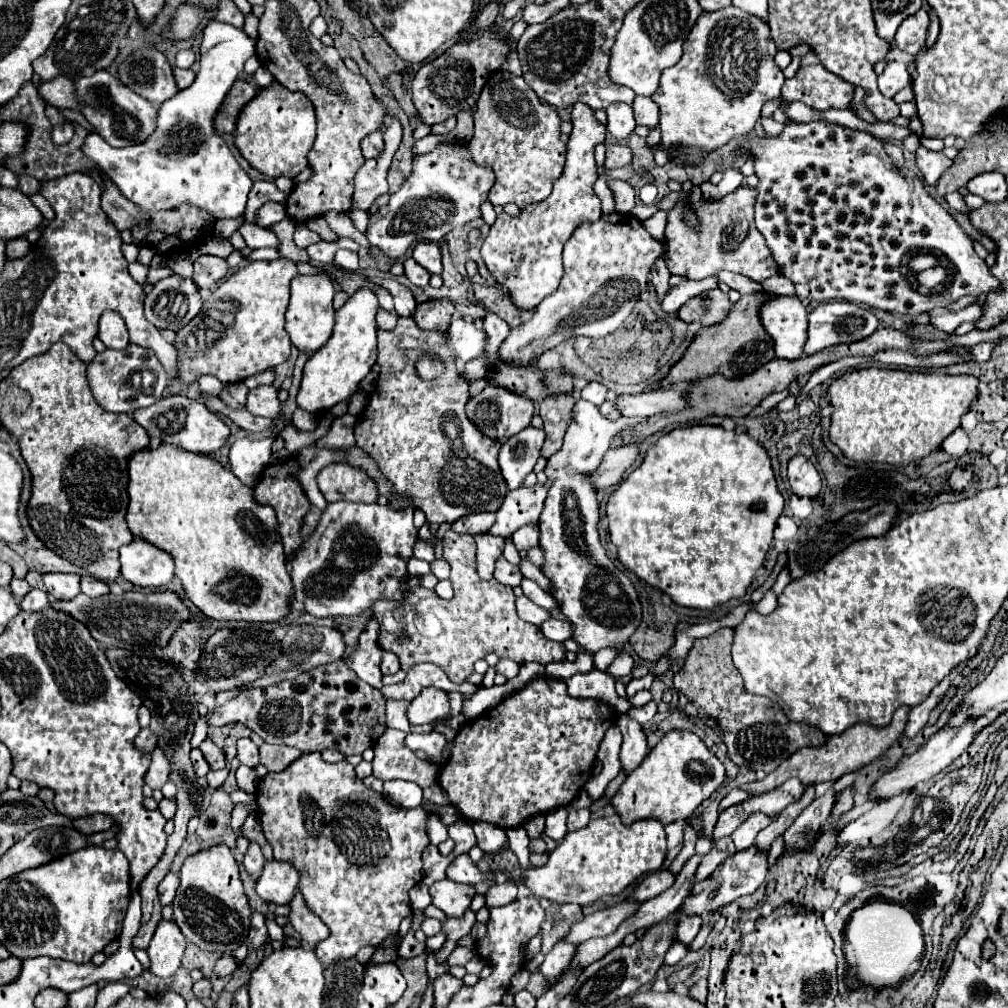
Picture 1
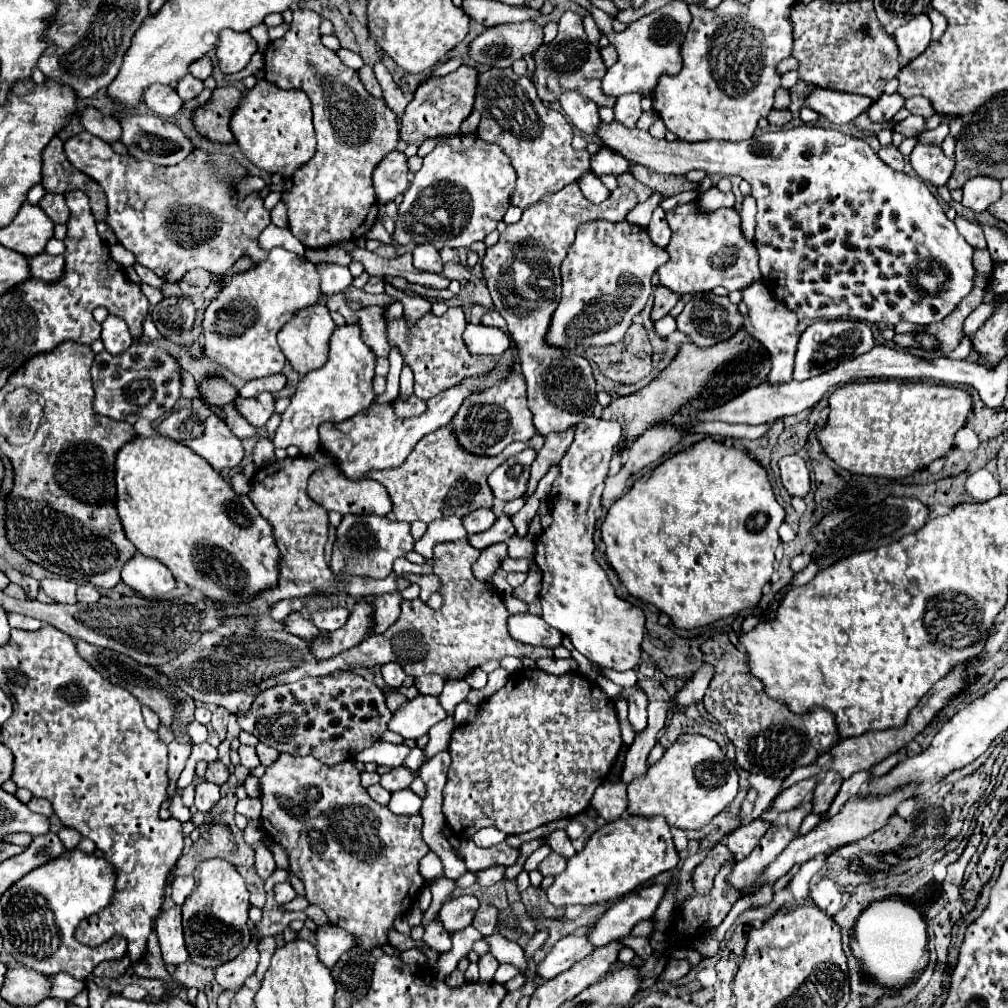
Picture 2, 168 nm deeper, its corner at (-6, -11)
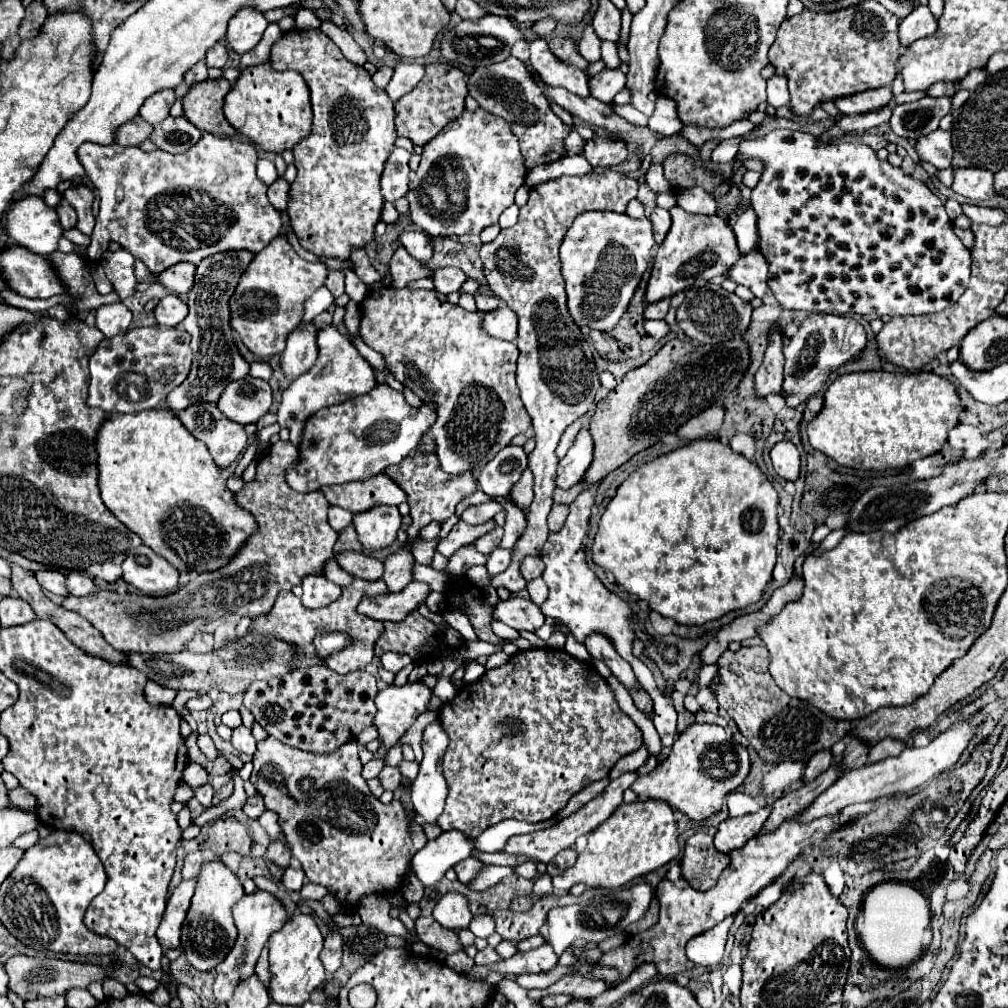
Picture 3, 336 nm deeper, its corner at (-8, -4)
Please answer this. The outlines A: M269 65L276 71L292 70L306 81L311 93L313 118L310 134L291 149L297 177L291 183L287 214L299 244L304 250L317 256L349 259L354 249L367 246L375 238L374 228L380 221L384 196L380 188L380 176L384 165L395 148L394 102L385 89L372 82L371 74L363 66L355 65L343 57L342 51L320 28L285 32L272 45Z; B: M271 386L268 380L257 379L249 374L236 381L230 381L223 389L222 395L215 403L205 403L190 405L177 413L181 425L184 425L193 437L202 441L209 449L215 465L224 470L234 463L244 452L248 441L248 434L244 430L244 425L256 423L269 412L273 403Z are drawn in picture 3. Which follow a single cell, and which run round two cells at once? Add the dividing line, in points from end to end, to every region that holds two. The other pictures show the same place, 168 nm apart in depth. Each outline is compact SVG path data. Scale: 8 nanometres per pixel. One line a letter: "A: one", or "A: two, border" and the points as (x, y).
A: one
B: two, border (216, 404), (216, 407), (231, 420), (243, 425)

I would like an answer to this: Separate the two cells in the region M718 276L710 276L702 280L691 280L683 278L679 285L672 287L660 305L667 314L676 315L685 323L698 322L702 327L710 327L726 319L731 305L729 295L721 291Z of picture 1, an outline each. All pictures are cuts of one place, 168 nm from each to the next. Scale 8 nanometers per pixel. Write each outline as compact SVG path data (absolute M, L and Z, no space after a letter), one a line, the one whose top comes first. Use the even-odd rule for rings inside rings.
M710 276L702 280L691 280L683 278L679 285L672 287L660 305L667 314L676 315L678 309L685 305L686 301L719 286L718 276Z
M720 288L700 293L686 301L676 316L685 323L698 322L702 327L710 327L726 319L731 305L729 295Z

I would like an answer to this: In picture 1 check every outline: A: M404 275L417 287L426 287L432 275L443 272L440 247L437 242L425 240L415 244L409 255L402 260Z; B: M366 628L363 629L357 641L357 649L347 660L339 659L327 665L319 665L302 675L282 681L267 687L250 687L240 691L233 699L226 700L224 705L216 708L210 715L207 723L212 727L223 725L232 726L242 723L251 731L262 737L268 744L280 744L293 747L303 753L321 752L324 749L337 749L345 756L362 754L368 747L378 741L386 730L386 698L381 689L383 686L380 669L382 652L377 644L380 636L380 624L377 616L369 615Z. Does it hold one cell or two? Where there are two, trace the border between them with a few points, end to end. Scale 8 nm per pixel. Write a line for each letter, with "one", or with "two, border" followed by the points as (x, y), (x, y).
A: two, border (409, 253), (420, 264), (432, 274)
B: two, border (346, 660), (345, 663), (360, 678), (380, 690)

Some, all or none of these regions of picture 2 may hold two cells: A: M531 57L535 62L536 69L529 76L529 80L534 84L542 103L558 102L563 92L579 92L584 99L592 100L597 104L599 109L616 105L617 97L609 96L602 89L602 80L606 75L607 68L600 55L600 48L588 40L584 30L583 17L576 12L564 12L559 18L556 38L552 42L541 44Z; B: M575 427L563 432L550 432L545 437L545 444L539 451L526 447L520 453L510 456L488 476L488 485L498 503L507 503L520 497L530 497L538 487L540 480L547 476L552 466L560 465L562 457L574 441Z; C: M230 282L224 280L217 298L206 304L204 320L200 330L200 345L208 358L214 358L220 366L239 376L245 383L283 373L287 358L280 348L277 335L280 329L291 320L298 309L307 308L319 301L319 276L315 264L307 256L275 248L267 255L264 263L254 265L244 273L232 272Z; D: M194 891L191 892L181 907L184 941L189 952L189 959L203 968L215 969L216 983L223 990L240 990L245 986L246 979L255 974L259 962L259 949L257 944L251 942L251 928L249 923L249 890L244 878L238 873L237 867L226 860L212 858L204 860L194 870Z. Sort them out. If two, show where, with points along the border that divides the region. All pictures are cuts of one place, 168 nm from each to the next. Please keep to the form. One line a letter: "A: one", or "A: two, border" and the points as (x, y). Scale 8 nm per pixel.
A: one
B: two, border (537, 451), (536, 458), (530, 467), (527, 488), (524, 492), (525, 495)
C: one
D: two, border (251, 943), (233, 959), (229, 959), (214, 968)

